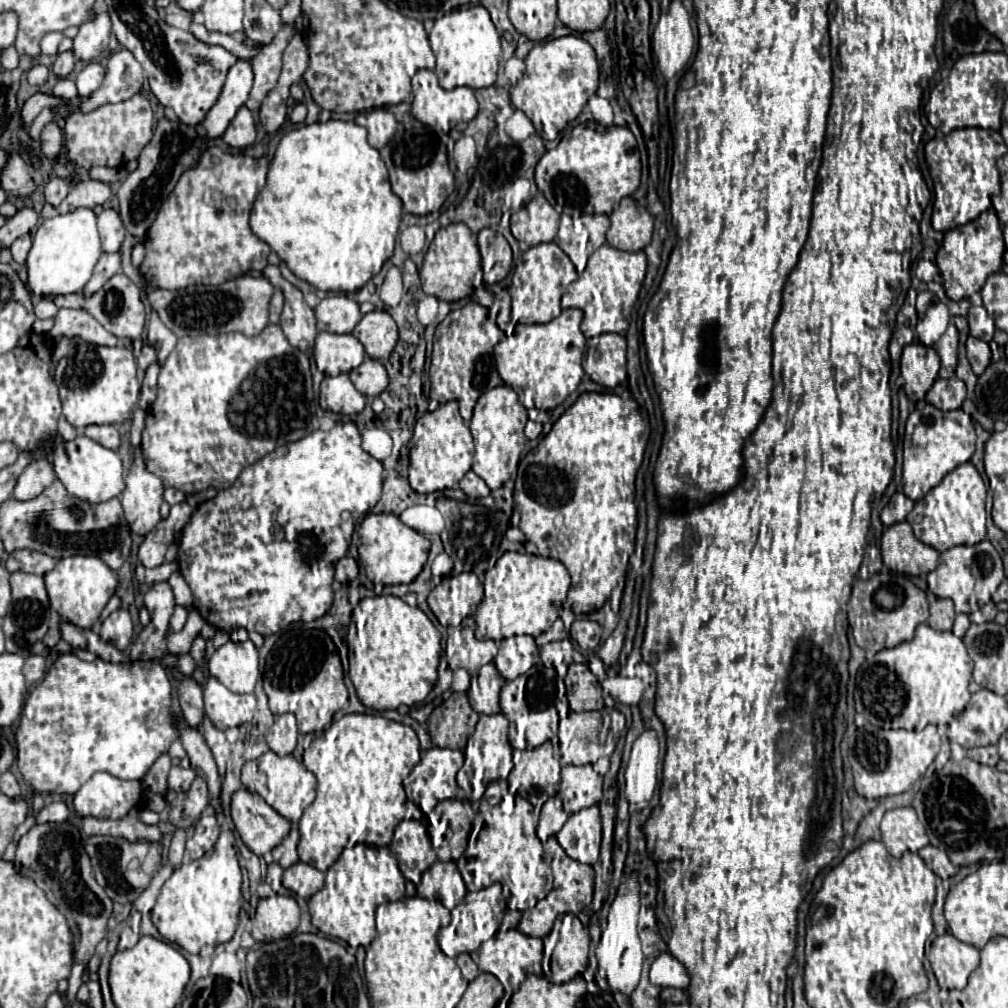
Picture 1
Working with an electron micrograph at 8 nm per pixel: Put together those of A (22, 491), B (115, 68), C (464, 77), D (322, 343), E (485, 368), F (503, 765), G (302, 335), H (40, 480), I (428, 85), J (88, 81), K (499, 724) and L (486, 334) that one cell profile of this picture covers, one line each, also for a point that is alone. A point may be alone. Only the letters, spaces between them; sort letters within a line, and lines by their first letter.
A H
B
C
D
E L
F K
G
I
J

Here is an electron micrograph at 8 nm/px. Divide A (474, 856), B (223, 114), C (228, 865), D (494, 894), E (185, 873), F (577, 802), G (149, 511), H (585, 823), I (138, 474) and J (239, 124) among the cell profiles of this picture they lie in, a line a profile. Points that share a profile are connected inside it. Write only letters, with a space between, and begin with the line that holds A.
A
B
C E
D
F
G I
H
J

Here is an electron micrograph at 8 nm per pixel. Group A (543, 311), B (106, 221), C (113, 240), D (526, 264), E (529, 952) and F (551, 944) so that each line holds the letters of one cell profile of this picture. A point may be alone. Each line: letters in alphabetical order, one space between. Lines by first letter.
A D
B C
E
F

